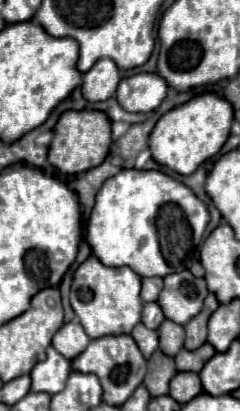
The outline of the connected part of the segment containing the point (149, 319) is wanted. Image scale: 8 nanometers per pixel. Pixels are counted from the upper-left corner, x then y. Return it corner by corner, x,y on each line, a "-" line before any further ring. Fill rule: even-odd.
144,303
142,323
144,323
148,329
158,329
162,321
164,321
164,313
162,313
160,305
158,305
158,303

